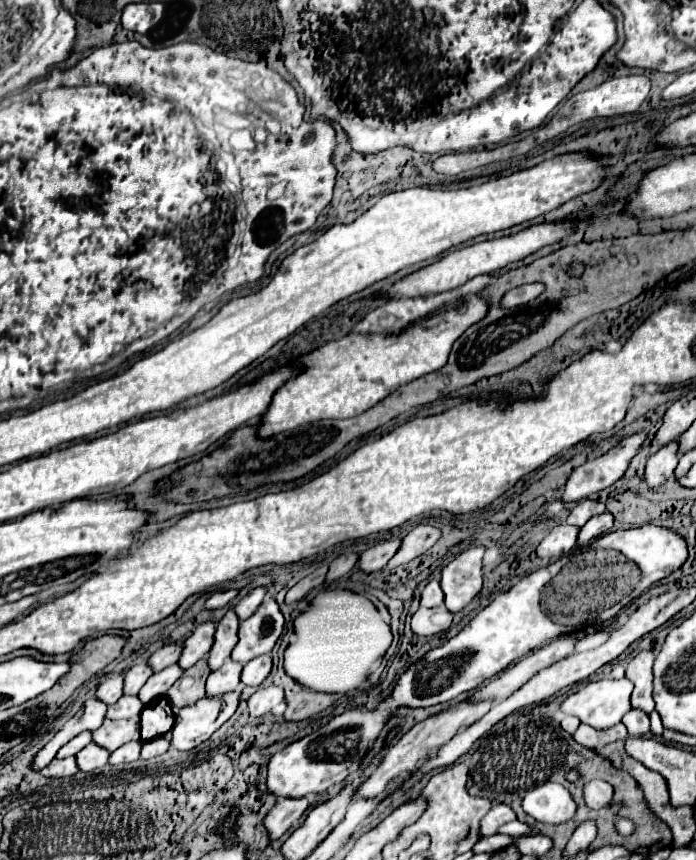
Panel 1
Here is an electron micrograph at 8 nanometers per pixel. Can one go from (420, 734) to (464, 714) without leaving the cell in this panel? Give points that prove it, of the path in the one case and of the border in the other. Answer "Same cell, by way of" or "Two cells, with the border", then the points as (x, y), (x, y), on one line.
Same cell, by way of (442, 721)

